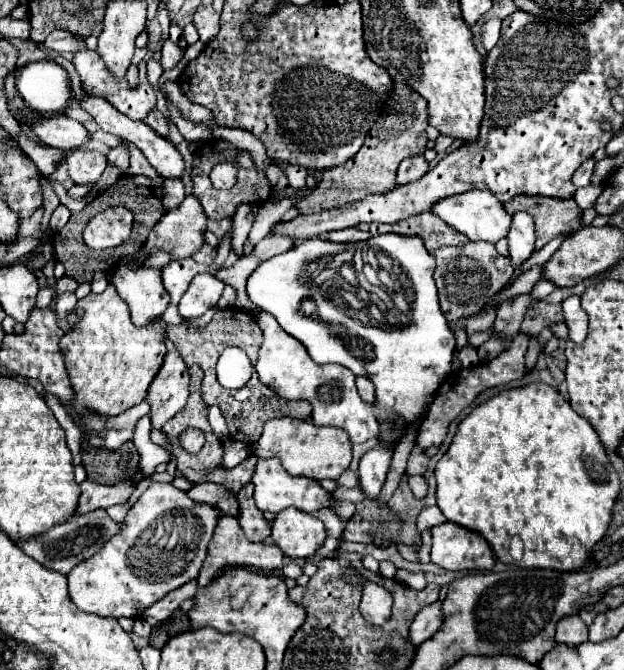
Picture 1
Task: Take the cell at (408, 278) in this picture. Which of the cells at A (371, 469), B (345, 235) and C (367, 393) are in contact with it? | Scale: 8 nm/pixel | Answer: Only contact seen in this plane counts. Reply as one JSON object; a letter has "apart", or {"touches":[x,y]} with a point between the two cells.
{"A":{"touches":[385,445]},"B":{"touches":[338,242]},"C":{"touches":[372,385]}}

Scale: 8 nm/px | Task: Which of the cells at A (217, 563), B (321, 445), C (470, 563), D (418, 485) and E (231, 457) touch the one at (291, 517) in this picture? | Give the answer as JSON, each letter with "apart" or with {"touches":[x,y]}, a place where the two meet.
{"A":{"touches":[280,548]},"B":"apart","C":"apart","D":"apart","E":"apart"}

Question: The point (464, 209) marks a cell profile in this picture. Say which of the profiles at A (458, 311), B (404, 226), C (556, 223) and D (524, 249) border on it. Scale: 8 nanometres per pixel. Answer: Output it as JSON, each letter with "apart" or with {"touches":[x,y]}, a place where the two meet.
{"A":{"touches":[482,240]},"B":{"touches":[450,225]},"C":{"touches":[506,210]},"D":{"touches":[509,226]}}

